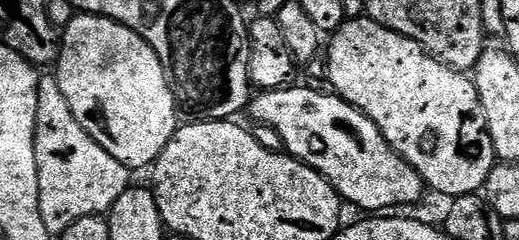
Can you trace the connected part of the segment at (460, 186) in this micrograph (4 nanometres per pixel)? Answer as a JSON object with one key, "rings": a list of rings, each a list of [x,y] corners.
{"rings":[[[370,19],[344,21],[330,41],[325,60],[332,90],[377,123],[393,151],[400,153],[423,176],[428,190],[436,189],[447,199],[454,199],[479,193],[486,186],[497,158],[475,82],[466,72],[443,65],[431,53],[426,53],[421,43]]]}

